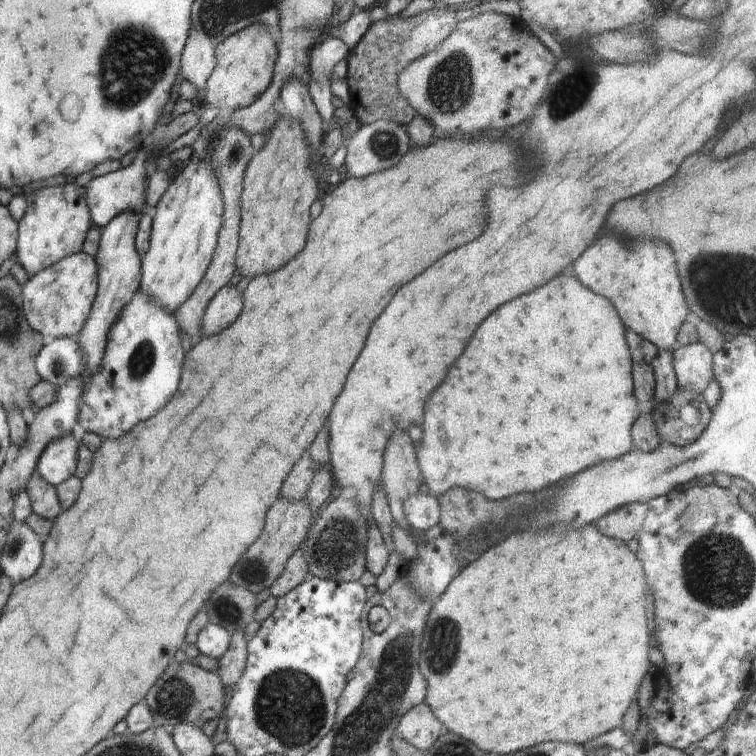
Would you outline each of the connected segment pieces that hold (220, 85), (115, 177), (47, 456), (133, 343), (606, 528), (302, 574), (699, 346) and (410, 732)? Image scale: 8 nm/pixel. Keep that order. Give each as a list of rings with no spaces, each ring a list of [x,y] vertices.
[[[252,24],[231,34],[215,50],[216,66],[206,81],[199,104],[221,108],[224,113],[250,106],[272,82],[278,48],[262,24]]]
[[[145,143],[141,149],[138,149],[138,154],[134,156],[132,164],[126,167],[120,167],[116,171],[94,177],[86,186],[86,198],[92,211],[94,224],[99,227],[105,227],[126,210],[132,212],[143,212],[146,206],[146,185],[147,174],[144,164],[150,159],[151,147]]]
[[[71,432],[64,434],[62,438],[52,440],[37,461],[38,474],[48,482],[56,486],[66,482],[75,475],[76,458],[78,458],[78,442]]]
[[[138,290],[117,322],[110,326],[101,366],[82,388],[78,426],[102,439],[116,440],[134,424],[158,412],[178,388],[185,354],[179,333],[175,313],[168,312],[152,296]]]
[[[647,503],[626,504],[599,518],[595,525],[600,534],[627,543],[640,532],[646,512],[648,512]]]
[[[296,549],[296,552],[288,558],[288,562],[286,562],[282,574],[278,576],[278,580],[269,588],[270,594],[275,598],[284,596],[301,582],[304,582],[304,579],[309,575],[308,563],[304,549]]]
[[[700,342],[678,345],[673,351],[673,361],[678,386],[703,394],[714,378],[712,352]]]
[[[425,702],[406,712],[396,728],[396,733],[402,739],[422,752],[427,752],[444,731],[444,724],[434,716]]]

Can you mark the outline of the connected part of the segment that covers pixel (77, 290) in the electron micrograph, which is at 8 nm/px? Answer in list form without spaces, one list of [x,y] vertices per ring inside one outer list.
[[[82,250],[28,277],[22,287],[26,322],[45,339],[66,337],[77,340],[97,297],[98,269],[96,259]]]

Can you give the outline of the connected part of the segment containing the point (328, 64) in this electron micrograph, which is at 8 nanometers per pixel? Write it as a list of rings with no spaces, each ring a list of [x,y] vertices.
[[[328,37],[310,50],[308,88],[323,122],[330,122],[334,117],[330,92],[332,70],[346,58],[348,51],[348,46],[338,37]]]

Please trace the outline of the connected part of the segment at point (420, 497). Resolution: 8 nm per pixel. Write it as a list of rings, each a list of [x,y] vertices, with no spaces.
[[[419,492],[404,503],[404,514],[412,530],[430,530],[440,522],[440,504],[434,494]]]

